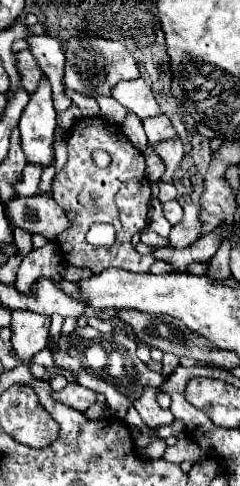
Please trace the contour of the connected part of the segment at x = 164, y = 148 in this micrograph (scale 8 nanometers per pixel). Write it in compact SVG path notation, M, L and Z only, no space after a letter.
M175 136L173 140L163 140L159 146L157 144L149 144L157 154L159 158L165 162L167 170L163 174L163 182L171 182L171 176L175 172L175 168L181 164L183 160L183 146L181 146L181 140Z

